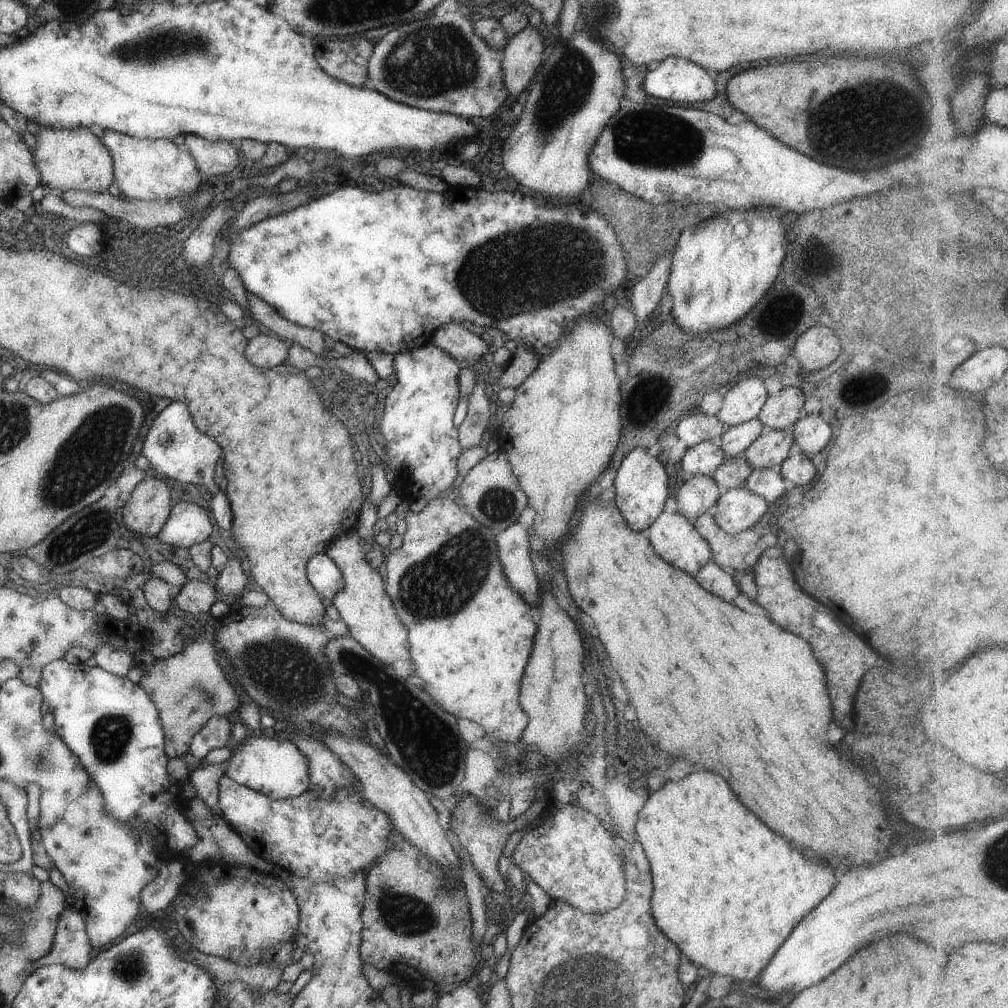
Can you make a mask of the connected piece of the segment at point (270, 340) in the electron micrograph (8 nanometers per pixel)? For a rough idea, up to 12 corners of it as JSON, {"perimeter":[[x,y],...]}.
{"perimeter":[[267,334],[253,336],[243,358],[259,368],[283,362],[285,341]]}

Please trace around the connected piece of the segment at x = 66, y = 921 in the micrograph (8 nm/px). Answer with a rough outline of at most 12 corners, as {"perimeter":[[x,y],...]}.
{"perimeter":[[67,904],[53,945],[35,967],[85,968],[91,947],[82,915]]}

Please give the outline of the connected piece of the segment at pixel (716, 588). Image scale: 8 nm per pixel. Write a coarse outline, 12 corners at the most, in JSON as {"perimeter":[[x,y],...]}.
{"perimeter":[[711,560],[697,570],[701,588],[723,600],[739,590],[733,578]]}

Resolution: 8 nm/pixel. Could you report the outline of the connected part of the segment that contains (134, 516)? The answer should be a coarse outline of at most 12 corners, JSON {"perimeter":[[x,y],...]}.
{"perimeter":[[145,476],[119,510],[133,536],[156,537],[170,510],[165,482]]}

